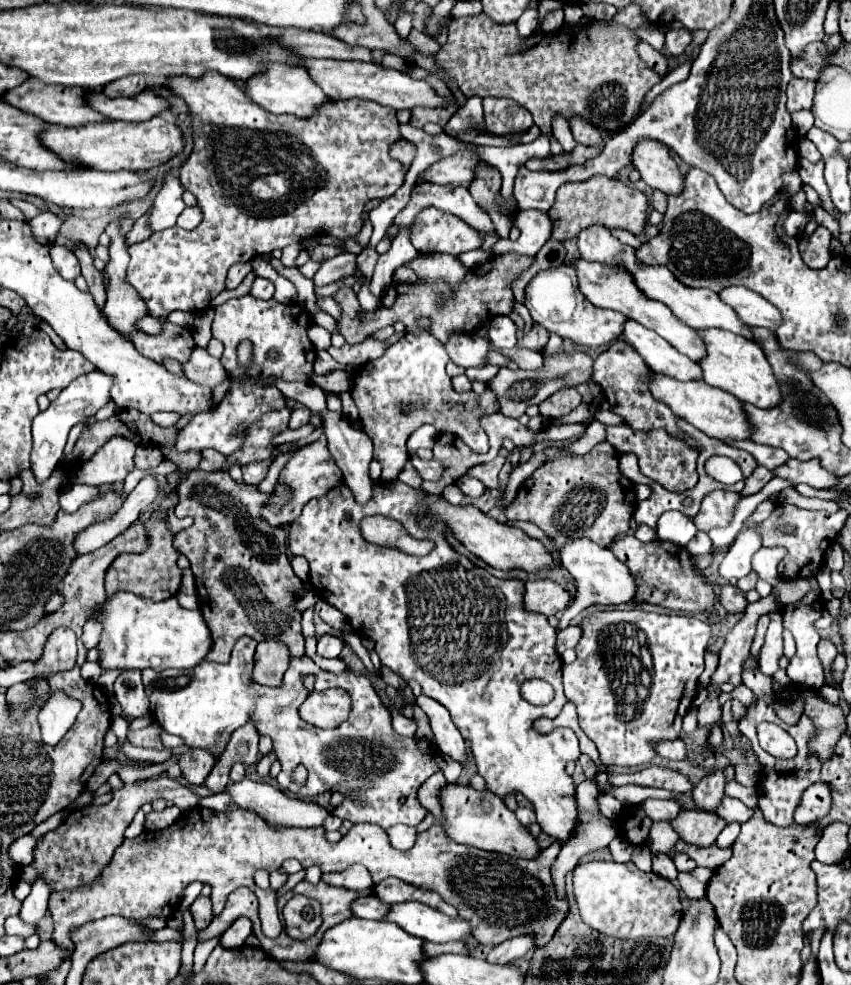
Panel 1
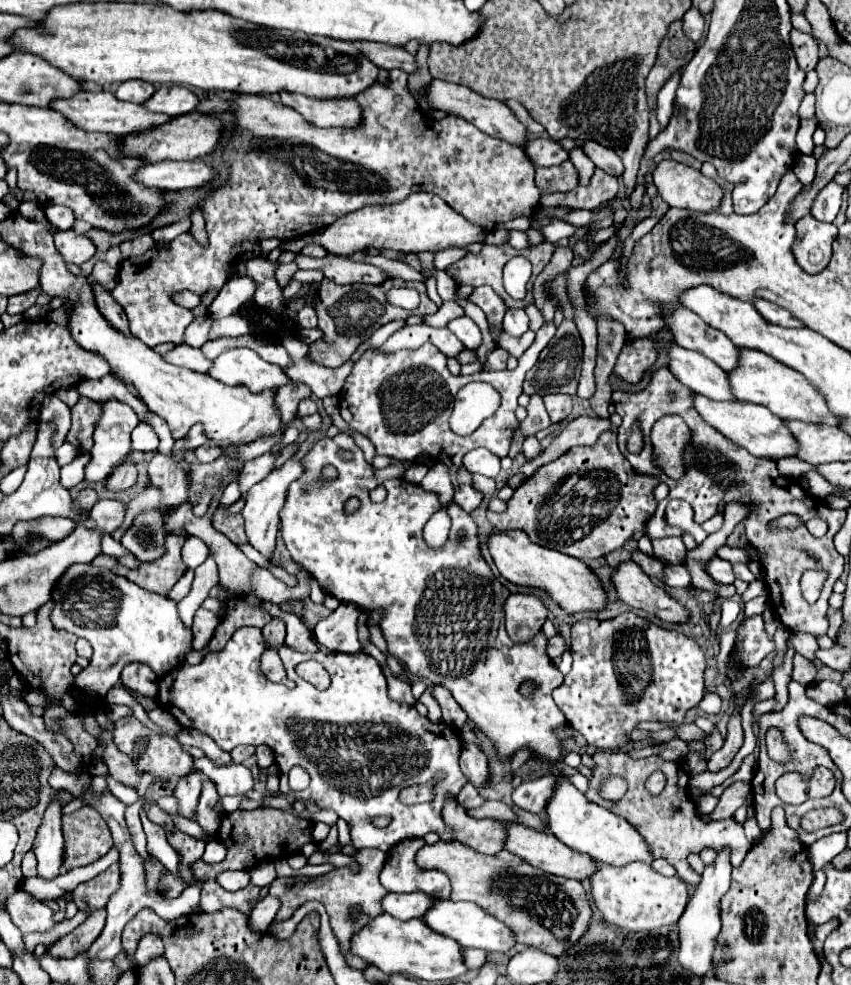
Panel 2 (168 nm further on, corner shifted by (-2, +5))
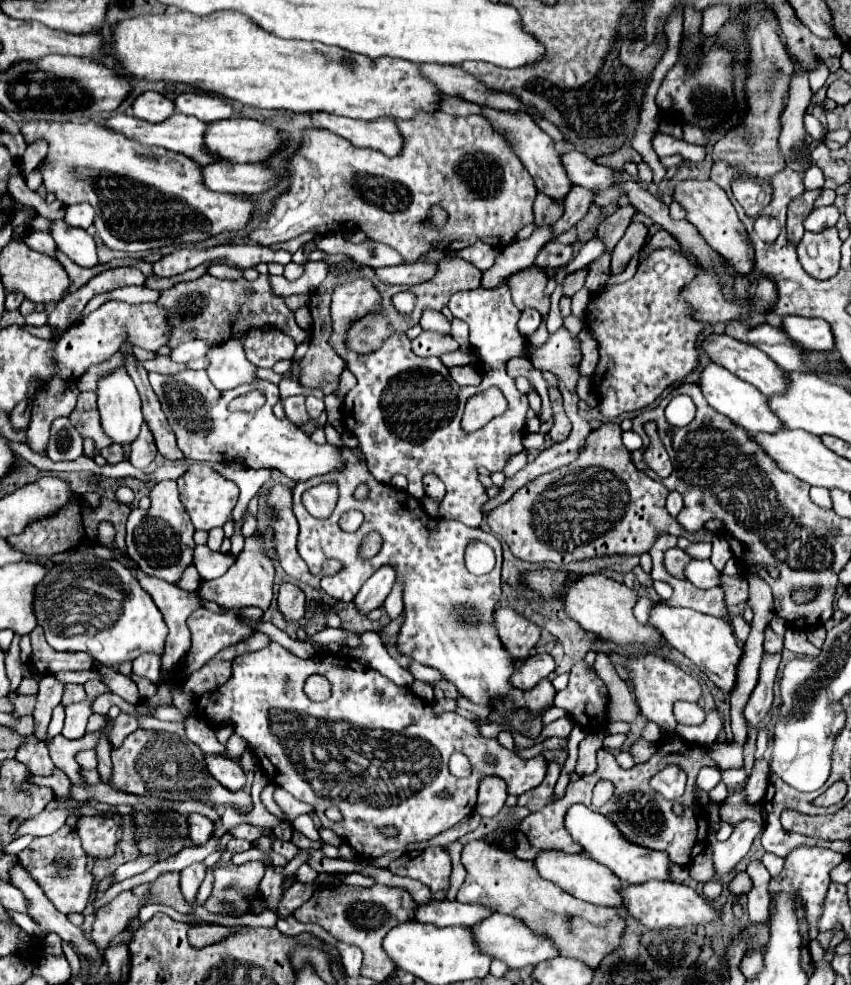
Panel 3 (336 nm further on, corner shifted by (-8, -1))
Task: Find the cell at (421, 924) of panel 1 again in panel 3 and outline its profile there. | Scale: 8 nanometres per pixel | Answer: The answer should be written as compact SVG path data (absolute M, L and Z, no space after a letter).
M492 913L490 917L472 925L472 935L474 935L474 941L480 949L480 953L504 961L510 969L534 967L536 963L558 955L558 951L552 947L550 939L544 939L544 935L534 935L522 921L518 921L510 915L502 915L502 913Z

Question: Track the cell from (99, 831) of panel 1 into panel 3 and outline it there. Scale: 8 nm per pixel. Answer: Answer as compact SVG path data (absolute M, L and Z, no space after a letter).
M82 815L76 823L76 833L82 841L86 855L94 861L110 859L118 847L118 823L114 819L104 819L100 815Z

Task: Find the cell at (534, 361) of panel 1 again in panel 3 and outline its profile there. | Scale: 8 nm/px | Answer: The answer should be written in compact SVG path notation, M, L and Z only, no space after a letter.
M424 311L420 319L420 327L424 331L438 331L450 335L450 321L440 311Z

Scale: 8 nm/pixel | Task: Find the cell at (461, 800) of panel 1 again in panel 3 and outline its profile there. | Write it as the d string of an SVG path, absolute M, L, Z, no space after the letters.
M556 849L540 851L538 857L532 861L532 865L538 871L538 875L556 883L560 889L574 895L576 899L606 905L606 907L620 907L620 903L622 903L618 899L618 887L622 887L624 883L612 871L608 871L608 867L598 865L598 861L592 861L584 853L572 855L572 853L564 853L564 851L556 851Z

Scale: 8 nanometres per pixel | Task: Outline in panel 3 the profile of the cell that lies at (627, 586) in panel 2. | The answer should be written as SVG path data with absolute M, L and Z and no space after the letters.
M656 603L650 607L650 619L648 623L656 627L662 637L676 647L680 653L684 653L690 661L694 661L698 667L702 667L704 673L712 673L716 677L710 677L712 683L716 683L722 691L730 691L736 683L736 667L742 655L742 649L736 645L732 627L718 617L702 615L698 611L682 609L682 607L668 607L666 603Z

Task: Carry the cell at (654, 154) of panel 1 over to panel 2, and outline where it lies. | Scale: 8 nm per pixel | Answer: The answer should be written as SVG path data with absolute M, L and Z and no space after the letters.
M662 161L652 177L660 197L670 207L710 213L720 207L724 197L724 189L716 181L678 161Z

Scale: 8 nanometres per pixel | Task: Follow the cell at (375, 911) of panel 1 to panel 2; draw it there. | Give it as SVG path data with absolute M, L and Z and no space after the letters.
M388 893L388 897L382 899L382 905L392 917L408 921L414 917L424 917L428 907L432 907L436 901L436 897L428 897L426 893Z

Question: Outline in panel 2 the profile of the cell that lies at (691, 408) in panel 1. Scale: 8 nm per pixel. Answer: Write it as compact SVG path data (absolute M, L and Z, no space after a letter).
M696 395L694 407L702 415L706 423L710 423L714 429L718 429L722 435L730 437L736 445L748 449L754 457L772 459L778 461L782 457L796 457L798 455L798 441L792 437L790 429L786 427L786 421L770 413L766 407L746 403L746 401L712 401L708 397Z

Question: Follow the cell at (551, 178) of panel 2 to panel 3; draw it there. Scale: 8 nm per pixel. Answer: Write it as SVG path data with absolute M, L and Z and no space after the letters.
M544 193L536 195L536 201L534 201L534 215L536 215L534 223L536 225L550 225L550 223L554 223L556 219L562 217L562 211L564 211L564 203L554 201L554 199L550 199Z

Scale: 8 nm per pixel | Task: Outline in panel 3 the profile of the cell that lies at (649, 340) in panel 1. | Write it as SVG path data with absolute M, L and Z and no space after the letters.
M708 363L704 369L700 369L698 387L706 395L706 401L714 409L718 409L718 413L726 415L728 419L732 419L740 427L744 427L744 429L748 429L752 433L758 433L758 431L762 431L762 433L774 433L774 431L782 429L782 423L778 421L778 417L768 409L766 395L762 395L756 387L750 387L746 381L738 379L734 373L726 371L724 367Z

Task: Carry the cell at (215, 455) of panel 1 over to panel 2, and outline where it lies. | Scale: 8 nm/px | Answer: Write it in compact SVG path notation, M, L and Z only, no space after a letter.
M146 489L146 491L138 493L138 497L132 499L132 501L126 505L126 517L124 517L122 525L112 533L112 537L116 537L116 541L120 541L120 537L122 537L124 531L132 525L132 521L136 519L136 515L142 513L142 511L152 509L160 499L162 499L162 493L160 493L158 489Z

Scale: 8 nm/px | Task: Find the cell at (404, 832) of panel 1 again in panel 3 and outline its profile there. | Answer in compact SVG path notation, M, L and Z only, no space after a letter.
M426 847L420 851L408 851L388 865L390 873L410 877L424 883L432 893L448 893L450 889L450 855L442 847Z

